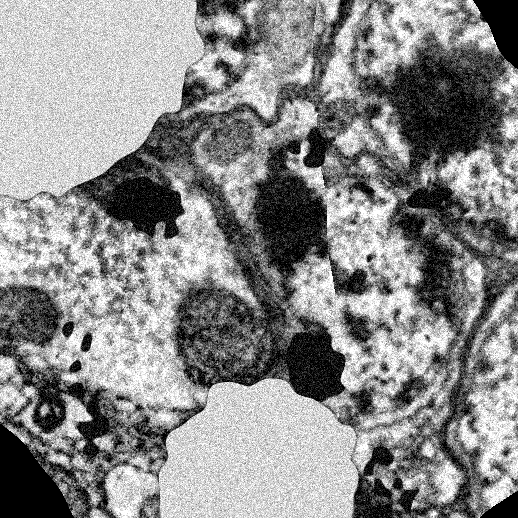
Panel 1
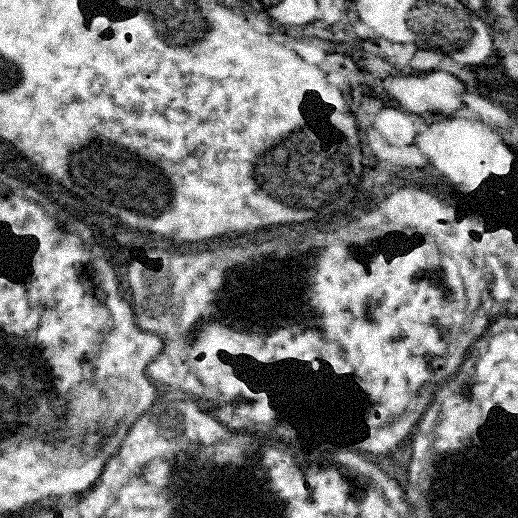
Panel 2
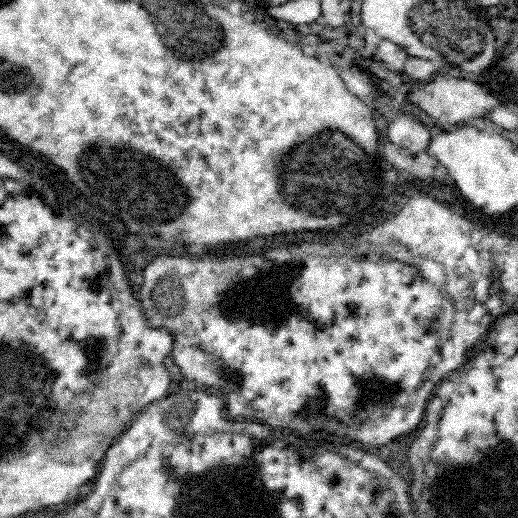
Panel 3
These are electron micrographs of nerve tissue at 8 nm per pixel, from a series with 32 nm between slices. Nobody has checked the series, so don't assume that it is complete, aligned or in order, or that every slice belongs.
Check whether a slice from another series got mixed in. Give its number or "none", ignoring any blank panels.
none

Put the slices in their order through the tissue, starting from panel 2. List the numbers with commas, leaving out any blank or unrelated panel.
2, 1, 3

